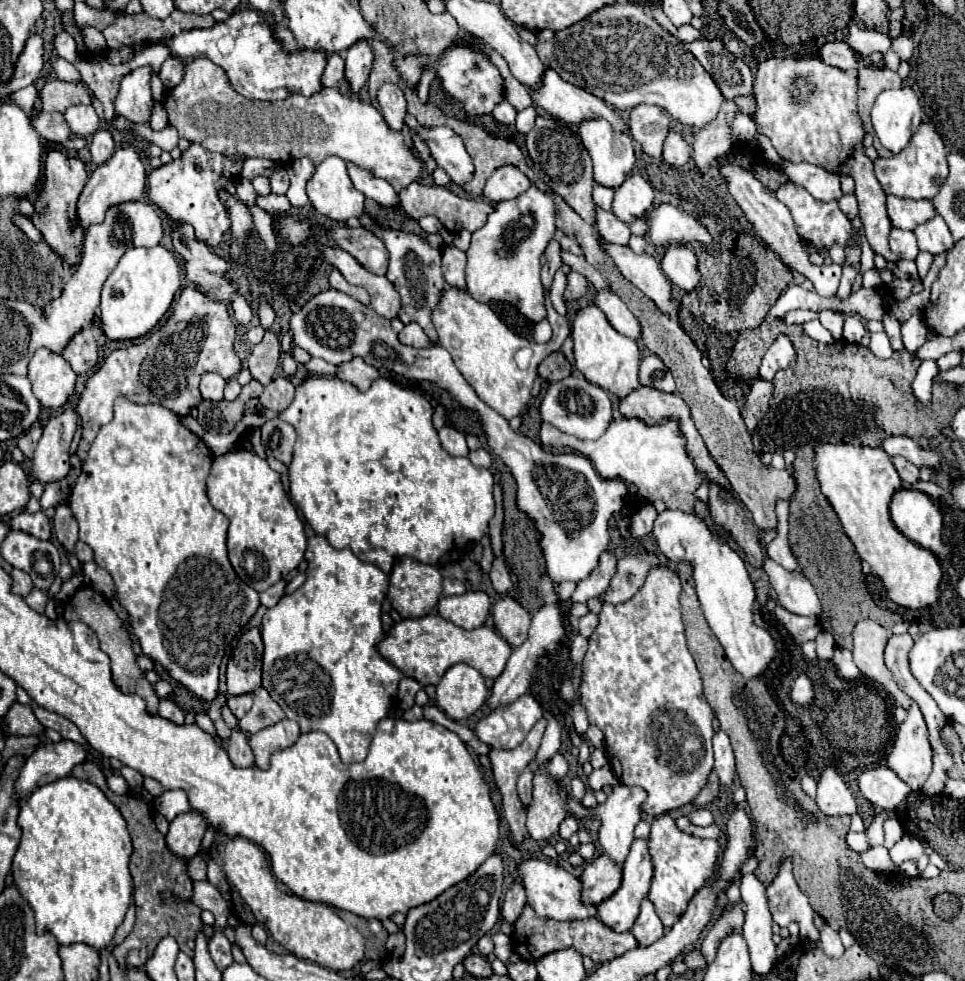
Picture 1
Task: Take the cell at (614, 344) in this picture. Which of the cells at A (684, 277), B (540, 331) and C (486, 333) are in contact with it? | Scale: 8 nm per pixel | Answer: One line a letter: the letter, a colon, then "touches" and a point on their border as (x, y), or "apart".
A: apart
B: apart
C: touches (570, 329)

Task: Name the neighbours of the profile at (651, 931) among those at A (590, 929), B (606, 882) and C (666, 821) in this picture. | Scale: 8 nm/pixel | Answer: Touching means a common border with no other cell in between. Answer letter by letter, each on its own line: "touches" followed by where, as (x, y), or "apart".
A: touches (634, 937)
B: apart
C: touches (655, 912)

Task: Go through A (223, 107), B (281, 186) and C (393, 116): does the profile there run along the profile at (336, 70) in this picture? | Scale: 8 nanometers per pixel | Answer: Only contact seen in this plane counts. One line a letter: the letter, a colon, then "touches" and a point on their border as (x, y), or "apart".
A: touches (337, 89)
B: apart
C: apart

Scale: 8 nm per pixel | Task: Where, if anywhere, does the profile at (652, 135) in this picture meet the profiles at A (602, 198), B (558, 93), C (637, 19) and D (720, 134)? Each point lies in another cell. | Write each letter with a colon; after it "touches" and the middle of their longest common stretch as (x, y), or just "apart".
A: apart
B: touches (627, 124)
C: touches (653, 105)
D: apart

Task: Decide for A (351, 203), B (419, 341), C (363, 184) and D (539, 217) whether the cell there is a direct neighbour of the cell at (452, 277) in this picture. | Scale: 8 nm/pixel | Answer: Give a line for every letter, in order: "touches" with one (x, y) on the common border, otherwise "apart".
A: apart
B: apart
C: apart
D: touches (465, 270)

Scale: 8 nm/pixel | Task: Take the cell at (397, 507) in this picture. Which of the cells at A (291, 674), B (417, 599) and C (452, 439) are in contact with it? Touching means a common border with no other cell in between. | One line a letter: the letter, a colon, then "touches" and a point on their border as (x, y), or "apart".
A: touches (353, 554)
B: touches (413, 559)
C: touches (445, 449)

